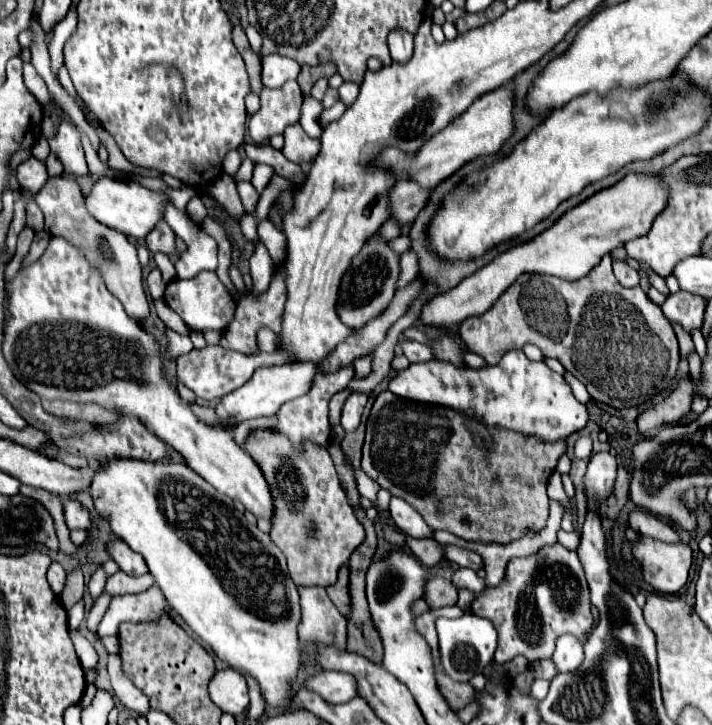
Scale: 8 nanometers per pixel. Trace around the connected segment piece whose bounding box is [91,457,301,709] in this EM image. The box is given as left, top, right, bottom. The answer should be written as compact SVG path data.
M109 459L91 481L91 497L99 515L109 523L111 533L143 555L171 609L185 619L197 637L209 643L217 657L233 669L253 675L269 705L293 709L289 691L299 673L301 651L297 639L297 623L301 619L299 591L289 579L285 557L271 537L259 531L257 525L251 525L235 509L233 499L215 491L185 463Z

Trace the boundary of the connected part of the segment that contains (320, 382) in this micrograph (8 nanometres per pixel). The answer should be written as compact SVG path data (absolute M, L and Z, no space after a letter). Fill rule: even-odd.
M345 367L341 369L339 373L333 373L333 375L319 375L313 383L313 387L309 389L307 395L299 397L299 399L293 399L289 403L285 403L281 409L279 409L279 425L277 425L277 431L285 433L293 447L301 447L301 441L307 439L307 441L313 441L317 445L327 445L329 439L331 439L331 427L329 427L329 415L327 415L327 403L329 399L337 393L337 391L343 391L347 387L347 383L351 381L353 377L353 367Z

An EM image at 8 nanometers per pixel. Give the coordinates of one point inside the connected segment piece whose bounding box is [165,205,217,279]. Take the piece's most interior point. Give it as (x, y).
(201, 253)

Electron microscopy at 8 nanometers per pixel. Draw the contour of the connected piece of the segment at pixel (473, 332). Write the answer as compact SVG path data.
M609 253L579 281L563 281L551 275L523 273L489 311L477 317L467 317L459 327L459 335L467 343L469 351L479 353L489 365L497 365L507 351L533 343L547 357L557 359L569 373L573 373L587 387L593 401L617 409L641 405L655 393L667 389L679 361L679 345L669 319L663 315L661 307L643 293L641 287L627 289L615 279Z

